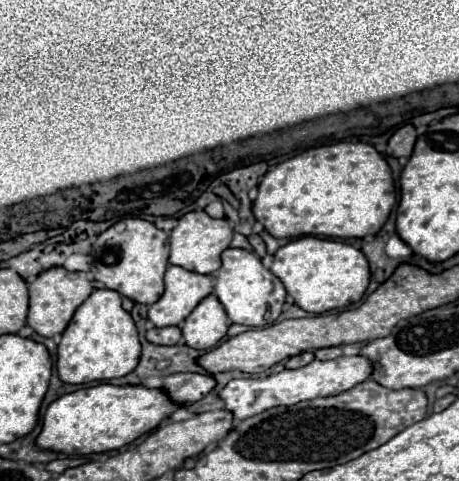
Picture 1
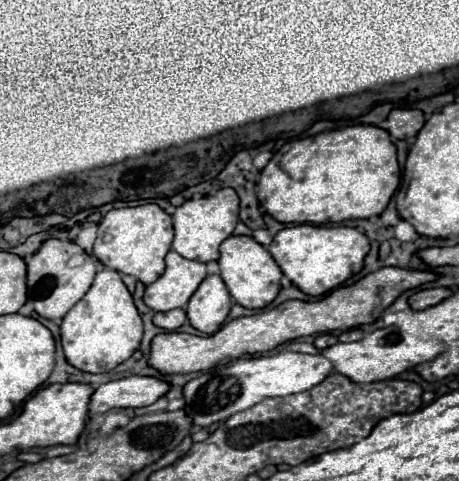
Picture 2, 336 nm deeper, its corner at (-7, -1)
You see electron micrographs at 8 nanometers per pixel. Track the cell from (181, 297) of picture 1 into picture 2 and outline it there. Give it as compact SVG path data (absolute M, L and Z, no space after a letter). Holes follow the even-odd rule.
M170 250L166 254L166 272L156 282L146 286L144 302L154 312L186 308L188 300L206 276L204 262L186 260L178 252Z

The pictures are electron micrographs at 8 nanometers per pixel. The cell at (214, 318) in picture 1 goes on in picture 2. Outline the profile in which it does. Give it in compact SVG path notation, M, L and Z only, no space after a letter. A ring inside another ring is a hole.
M208 276L188 302L190 324L202 334L214 334L228 318L232 298L220 276Z

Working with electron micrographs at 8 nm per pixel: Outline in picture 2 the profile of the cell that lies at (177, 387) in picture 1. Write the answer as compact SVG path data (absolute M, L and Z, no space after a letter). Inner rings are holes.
M128 376L112 380L96 388L90 400L90 416L104 414L114 408L142 408L154 404L170 392L170 384L154 376Z

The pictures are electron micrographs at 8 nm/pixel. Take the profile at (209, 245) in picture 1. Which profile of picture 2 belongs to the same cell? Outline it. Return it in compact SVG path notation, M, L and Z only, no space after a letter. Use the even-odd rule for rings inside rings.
M222 188L216 194L188 200L182 206L176 208L172 220L174 220L174 242L172 248L188 258L198 262L214 262L220 258L218 246L232 236L234 228L239 221L239 198L232 188Z

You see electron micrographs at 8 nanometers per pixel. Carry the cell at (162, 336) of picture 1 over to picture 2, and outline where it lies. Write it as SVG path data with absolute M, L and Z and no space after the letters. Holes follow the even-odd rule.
M180 308L170 310L170 312L158 312L154 316L154 324L162 330L168 330L168 332L176 332L184 322L186 322L186 312Z

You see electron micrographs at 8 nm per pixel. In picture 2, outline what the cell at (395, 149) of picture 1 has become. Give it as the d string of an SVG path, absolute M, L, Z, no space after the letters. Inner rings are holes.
M392 110L390 116L382 122L382 128L390 132L390 136L398 140L408 140L414 138L420 128L424 126L426 118L420 110Z

